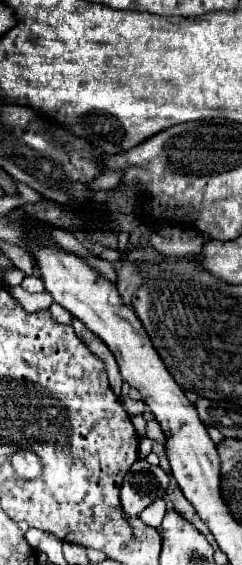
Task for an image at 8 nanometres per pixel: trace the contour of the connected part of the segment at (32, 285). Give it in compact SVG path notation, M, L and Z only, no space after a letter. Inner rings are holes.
M30 274L30 276L24 278L22 288L24 288L26 292L44 292L44 282L40 280L38 274Z

